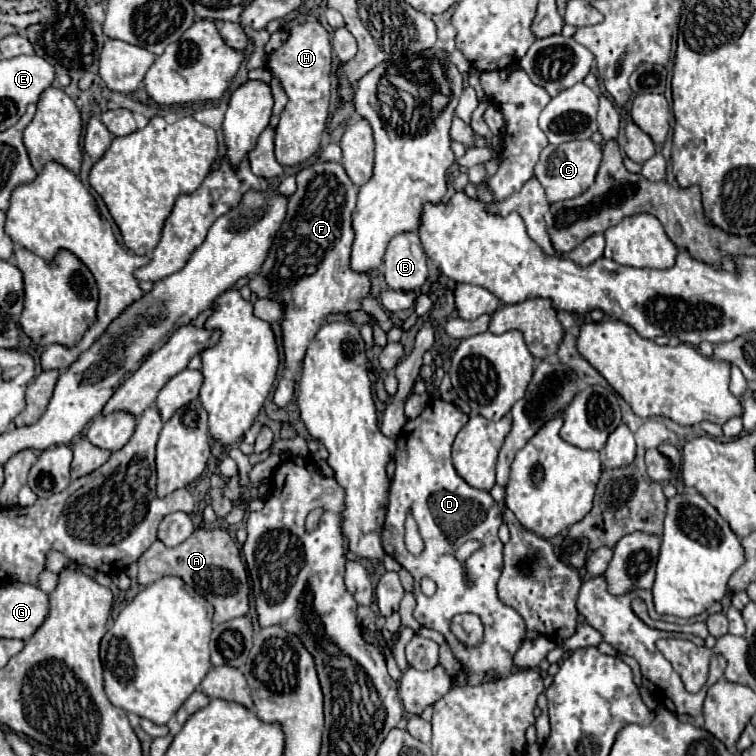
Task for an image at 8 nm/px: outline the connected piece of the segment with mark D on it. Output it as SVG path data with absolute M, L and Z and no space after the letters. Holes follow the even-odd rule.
M434 398L424 412L408 420L398 436L396 448L396 472L390 484L388 512L382 530L382 546L388 556L402 564L414 578L414 618L420 626L438 630L456 660L466 674L466 684L478 686L484 682L494 682L510 676L514 668L514 654L526 638L526 624L518 612L504 606L496 594L496 582L502 570L502 542L498 538L498 528L502 524L502 506L490 496L490 492L472 488L458 476L452 466L450 448L454 436L468 422L468 416L460 412L454 404ZM412 508L418 532L424 540L424 550L420 556L412 556L404 546L404 518L406 510ZM468 540L482 540L482 548L476 550L466 564L460 564L454 552ZM464 570L472 578L472 586L464 582ZM430 576L438 590L432 598L420 592L420 578ZM460 612L474 612L484 622L484 640L478 648L464 648L450 632L450 620Z

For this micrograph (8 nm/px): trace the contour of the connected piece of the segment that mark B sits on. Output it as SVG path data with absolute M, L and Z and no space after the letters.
M416 232L394 236L384 256L384 278L392 290L420 290L428 280L426 254Z

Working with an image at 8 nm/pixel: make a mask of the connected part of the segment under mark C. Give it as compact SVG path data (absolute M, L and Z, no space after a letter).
M572 140L560 146L548 144L540 154L540 162L534 168L534 174L538 182L544 186L548 202L560 202L588 190L594 184L600 162L602 162L602 146L594 144L592 140Z

